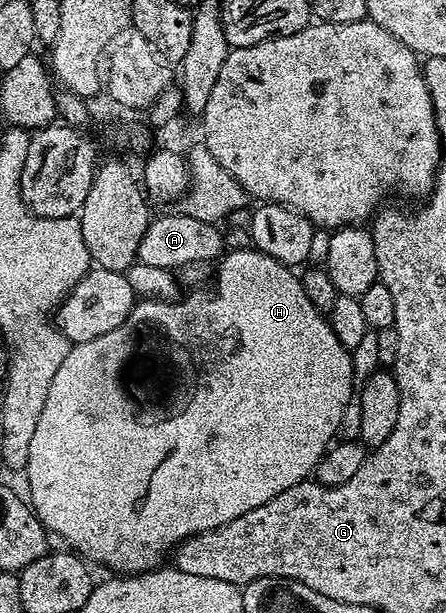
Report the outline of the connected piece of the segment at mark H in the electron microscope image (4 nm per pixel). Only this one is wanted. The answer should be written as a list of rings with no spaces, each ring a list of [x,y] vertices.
[[[246,247],[246,249],[233,250],[230,248],[216,262],[215,267],[217,267],[217,289],[201,289],[198,293],[187,295],[185,293],[173,301],[138,300],[131,315],[122,325],[115,327],[115,331],[107,331],[107,335],[99,335],[99,339],[87,339],[87,343],[73,345],[67,359],[63,359],[63,364],[59,366],[59,371],[55,371],[55,379],[51,379],[51,387],[47,387],[47,403],[43,403],[43,412],[39,414],[39,424],[35,427],[35,435],[31,439],[31,451],[27,455],[27,463],[23,470],[25,481],[29,484],[27,500],[33,514],[41,520],[42,525],[54,538],[62,537],[69,544],[66,546],[80,554],[86,562],[92,563],[94,566],[96,566],[95,564],[106,565],[107,568],[113,569],[109,571],[117,575],[148,573],[149,570],[158,568],[164,562],[161,560],[164,559],[165,552],[167,552],[167,557],[170,551],[176,550],[177,546],[186,541],[188,537],[223,527],[223,523],[231,523],[231,519],[239,519],[239,515],[247,515],[247,511],[255,511],[255,507],[263,507],[263,503],[267,503],[271,499],[275,499],[275,495],[287,491],[287,487],[295,487],[300,481],[306,480],[314,472],[326,450],[334,444],[341,427],[343,411],[355,395],[355,385],[353,389],[355,378],[350,350],[345,349],[343,343],[339,343],[339,339],[335,339],[335,331],[331,331],[326,314],[322,310],[316,309],[311,303],[311,299],[307,299],[307,294],[301,286],[300,276],[290,266],[271,259],[271,255],[263,255],[255,248]]]

